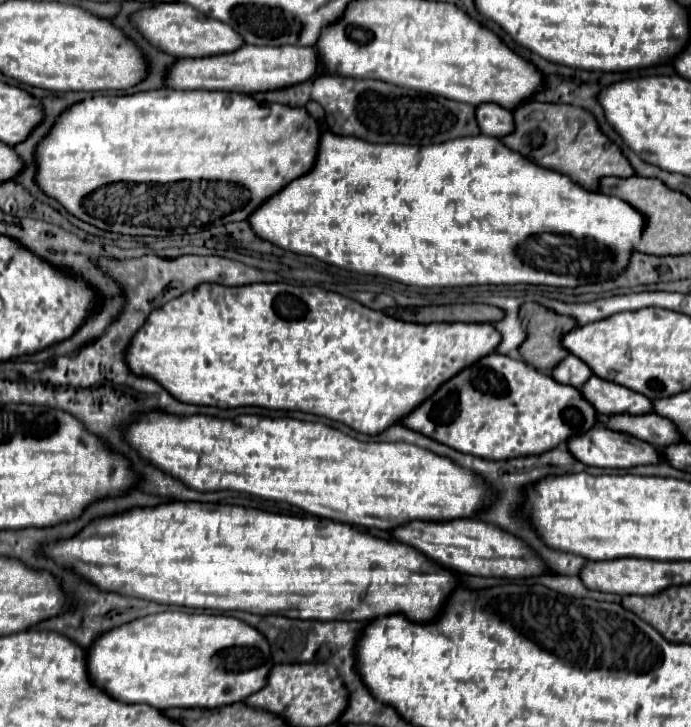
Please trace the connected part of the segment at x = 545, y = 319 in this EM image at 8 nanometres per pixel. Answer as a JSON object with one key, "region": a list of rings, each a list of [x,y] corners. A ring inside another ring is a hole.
{"region":[[[535,302],[523,304],[519,316],[523,318],[527,334],[525,342],[519,346],[519,354],[527,364],[543,374],[549,374],[553,366],[569,354],[561,348],[561,336],[577,326],[575,320],[549,312]]]}

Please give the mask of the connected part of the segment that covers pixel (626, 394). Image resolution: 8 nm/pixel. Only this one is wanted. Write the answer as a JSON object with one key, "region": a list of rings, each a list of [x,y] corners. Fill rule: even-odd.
{"region":[[[591,376],[581,386],[583,398],[593,404],[595,412],[599,414],[649,414],[651,402],[639,392],[631,392],[625,386],[611,384],[607,380],[601,380],[597,376]]]}

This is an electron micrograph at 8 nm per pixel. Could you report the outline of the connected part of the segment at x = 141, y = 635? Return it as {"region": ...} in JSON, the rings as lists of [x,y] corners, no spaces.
{"region":[[[163,612],[137,618],[101,634],[87,652],[87,670],[95,686],[127,704],[149,704],[153,708],[219,708],[235,704],[261,690],[273,668],[267,638],[253,626],[225,614]]]}

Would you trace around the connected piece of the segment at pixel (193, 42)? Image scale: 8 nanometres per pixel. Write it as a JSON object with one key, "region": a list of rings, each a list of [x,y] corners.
{"region":[[[183,2],[155,4],[151,8],[145,8],[133,16],[133,24],[153,46],[159,46],[161,50],[177,58],[205,58],[215,54],[229,54],[245,44],[243,38],[229,24],[211,20]]]}

